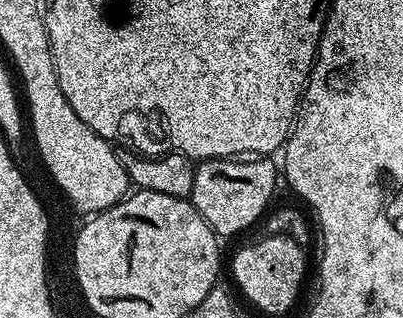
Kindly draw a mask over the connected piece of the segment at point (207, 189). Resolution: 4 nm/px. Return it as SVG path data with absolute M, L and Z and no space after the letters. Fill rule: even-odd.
M222 158L203 160L194 167L191 202L218 237L233 236L245 232L260 221L270 207L269 199L277 188L279 168L269 158Z

